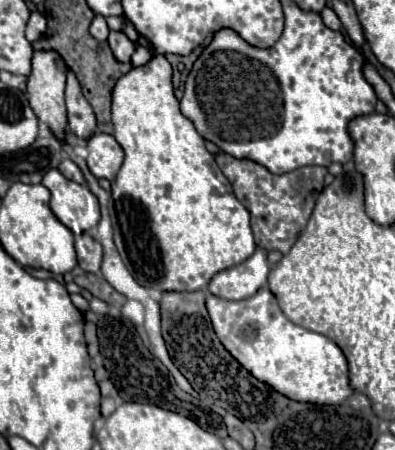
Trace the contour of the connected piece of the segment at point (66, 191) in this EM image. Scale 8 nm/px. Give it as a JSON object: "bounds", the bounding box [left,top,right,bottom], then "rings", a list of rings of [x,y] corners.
{"bounds":[43,170,99,234],"rings":[[[49,170],[43,186],[51,192],[53,214],[73,232],[83,234],[99,224],[99,202],[85,184],[67,180],[59,170]]]}

